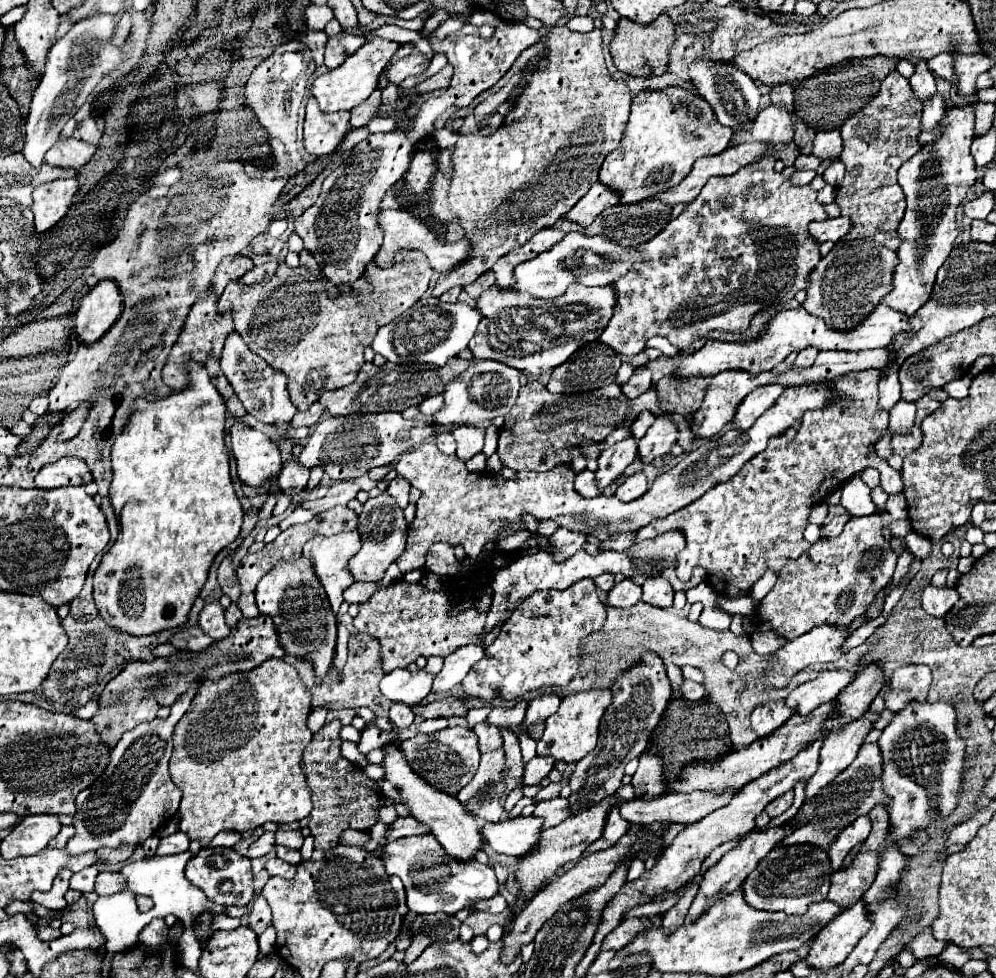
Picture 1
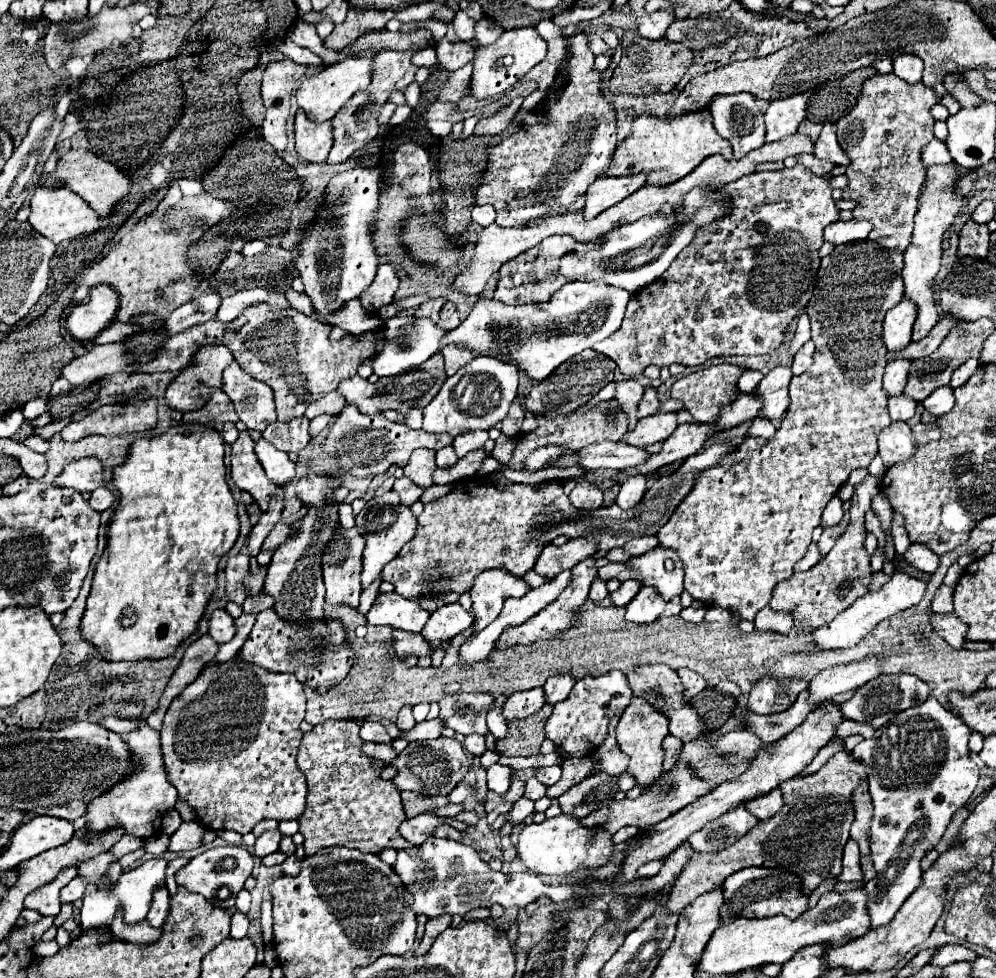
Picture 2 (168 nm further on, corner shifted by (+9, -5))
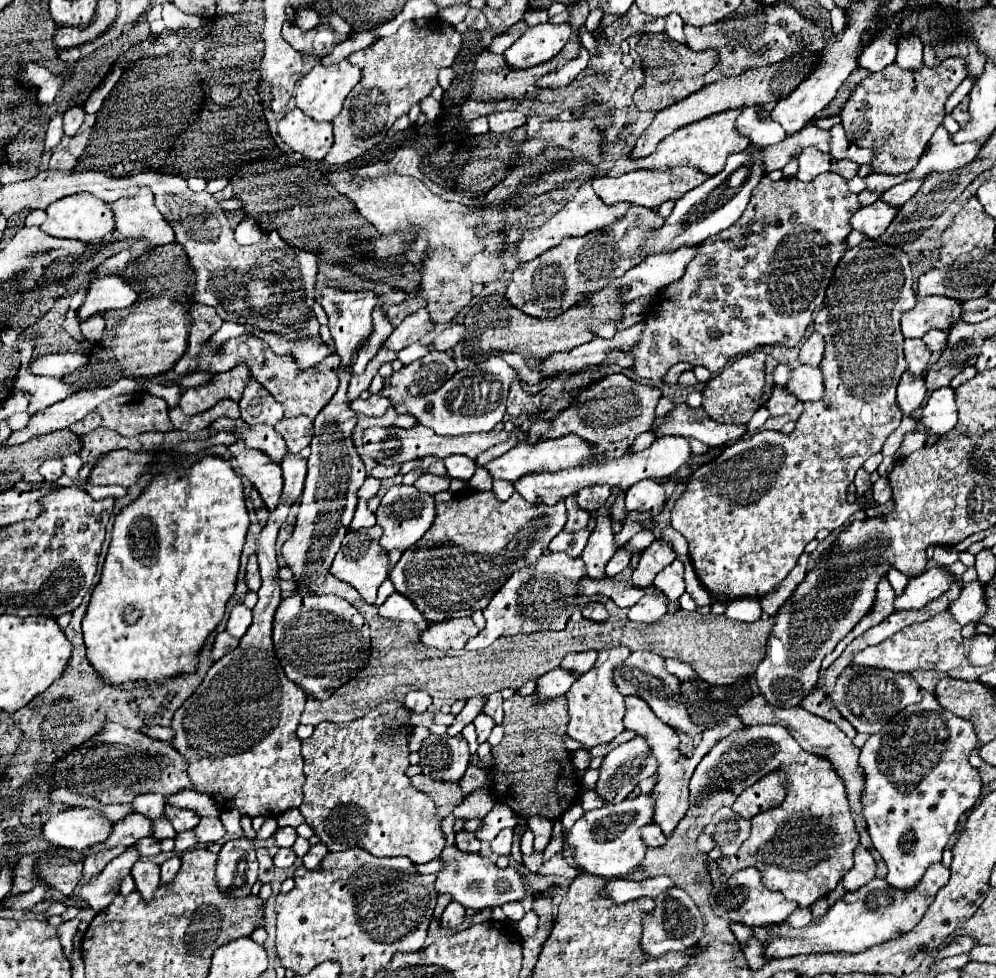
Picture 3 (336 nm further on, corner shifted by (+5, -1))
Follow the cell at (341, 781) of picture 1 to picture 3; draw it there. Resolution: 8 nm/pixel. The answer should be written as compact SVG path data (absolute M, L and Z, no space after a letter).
M385 702L373 708L367 716L353 722L321 722L315 732L303 740L303 760L305 760L305 784L303 784L303 804L299 812L305 816L305 824L311 826L321 844L331 852L341 852L349 848L363 848L373 856L407 856L413 862L429 862L441 854L445 838L441 834L441 818L435 818L435 804L423 792L415 790L405 776L409 766L409 712L403 704Z

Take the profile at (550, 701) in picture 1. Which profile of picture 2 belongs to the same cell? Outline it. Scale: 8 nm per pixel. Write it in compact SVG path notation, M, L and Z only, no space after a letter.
M569 674L551 676L543 686L545 688L545 696L547 696L547 704L557 704L557 702L565 700L573 686L575 686L575 680Z

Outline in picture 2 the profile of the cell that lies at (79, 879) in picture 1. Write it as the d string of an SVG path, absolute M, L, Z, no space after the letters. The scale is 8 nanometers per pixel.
M107 852L107 854L95 856L95 858L87 860L85 864L81 864L81 866L77 868L77 872L79 872L79 876L83 876L83 878L89 882L89 886L93 886L93 884L109 870L109 866L111 866L113 862L117 862L117 858L115 858L111 852Z

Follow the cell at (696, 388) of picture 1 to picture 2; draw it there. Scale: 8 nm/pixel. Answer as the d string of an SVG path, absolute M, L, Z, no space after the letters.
M717 364L705 370L697 370L693 374L687 374L683 378L679 378L673 388L671 388L671 398L683 400L685 410L689 410L697 422L701 424L711 424L719 418L721 408L725 404L733 402L733 392L737 392L737 380L741 376L741 372L745 372L745 368L735 366L735 364Z

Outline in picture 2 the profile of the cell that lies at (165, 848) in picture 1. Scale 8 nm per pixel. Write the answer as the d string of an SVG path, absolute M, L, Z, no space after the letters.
M197 820L195 822L183 822L179 826L179 830L171 836L169 852L185 852L185 850L199 848L205 832L207 832L207 828L201 828L201 824L197 824Z

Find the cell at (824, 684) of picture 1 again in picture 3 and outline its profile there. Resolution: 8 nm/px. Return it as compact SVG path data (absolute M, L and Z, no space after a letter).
M945 610L937 616L903 628L901 632L893 634L891 638L883 640L877 646L867 646L851 660L849 668L869 666L869 668L885 668L891 672L913 672L913 670L941 670L947 672L957 668L965 660L965 646L961 638L961 624Z

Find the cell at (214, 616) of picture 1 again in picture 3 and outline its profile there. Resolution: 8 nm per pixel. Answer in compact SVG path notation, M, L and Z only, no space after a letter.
M237 604L237 606L233 606L233 610L229 614L225 632L229 632L235 638L241 638L247 632L249 624L251 624L251 610L245 608L243 604Z

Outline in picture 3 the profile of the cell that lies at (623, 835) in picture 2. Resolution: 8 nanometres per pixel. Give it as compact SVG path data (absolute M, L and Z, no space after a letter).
M647 824L641 828L641 838L647 846L661 846L665 844L665 834L661 832L661 828L657 828L657 824Z

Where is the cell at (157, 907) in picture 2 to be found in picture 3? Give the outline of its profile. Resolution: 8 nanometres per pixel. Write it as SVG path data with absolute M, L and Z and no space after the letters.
M175 854L175 856L171 856L169 860L165 860L163 864L161 864L161 886L167 886L171 880L173 880L173 876L177 874L177 870L179 870L179 856Z

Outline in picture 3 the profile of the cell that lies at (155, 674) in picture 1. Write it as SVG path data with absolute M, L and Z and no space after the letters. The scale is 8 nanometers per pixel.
M293 594L281 600L273 618L273 646L279 650L283 646L283 656L279 656L287 678L295 680L309 696L317 700L327 700L341 684L357 676L357 672L367 664L369 658L369 626L363 616L339 596L319 596Z

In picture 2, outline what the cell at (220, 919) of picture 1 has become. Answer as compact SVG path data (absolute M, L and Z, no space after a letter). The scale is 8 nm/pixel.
M235 912L231 918L231 936L245 938L249 932L249 916L243 912Z

